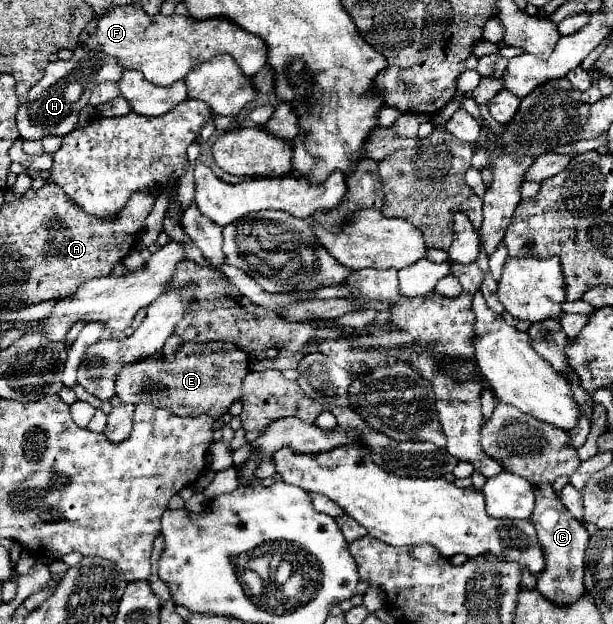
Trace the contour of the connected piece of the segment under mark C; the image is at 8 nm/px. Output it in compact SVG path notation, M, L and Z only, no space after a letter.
M548 483L536 485L536 497L538 497L538 501L536 501L536 509L532 513L532 523L536 527L540 545L546 555L546 569L538 577L536 589L546 599L550 599L558 605L568 605L568 603L578 601L586 591L584 589L584 549L590 541L590 535L588 535L586 527L568 513L568 509L560 501L560 497L554 493L552 485L548 485Z

